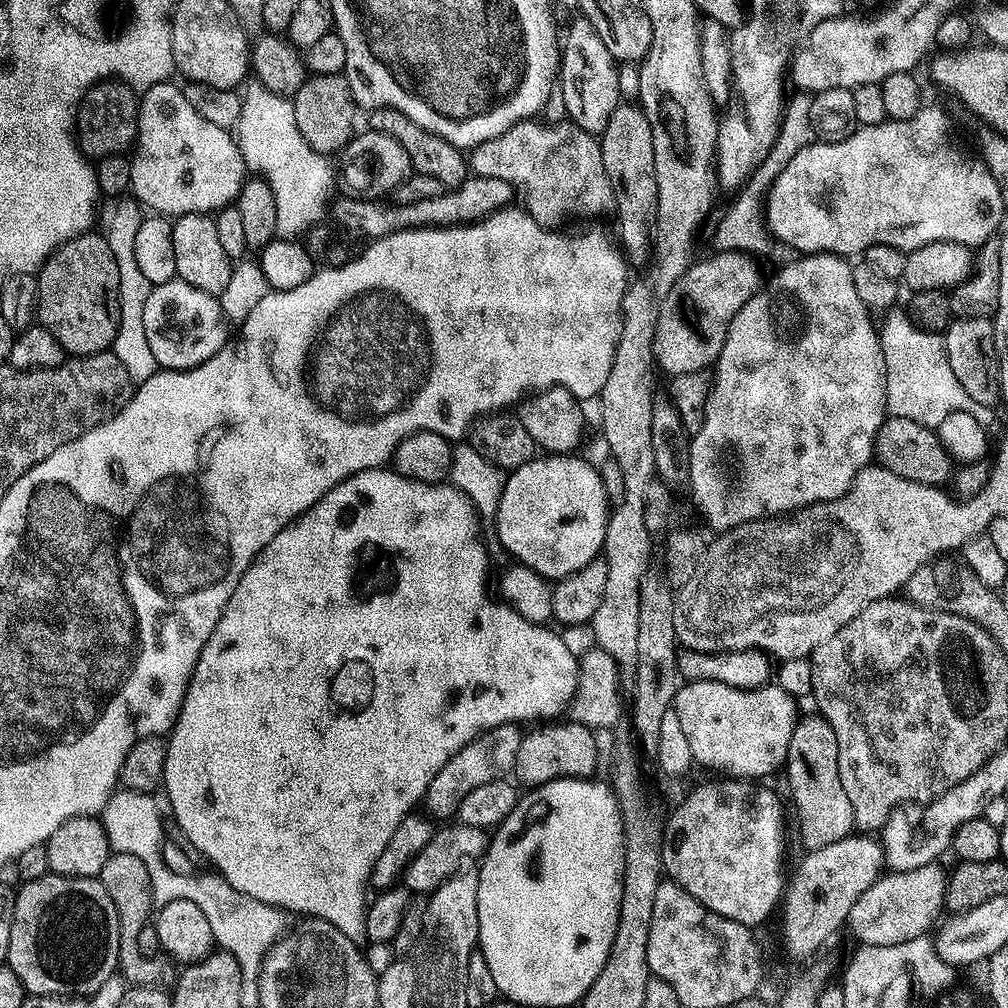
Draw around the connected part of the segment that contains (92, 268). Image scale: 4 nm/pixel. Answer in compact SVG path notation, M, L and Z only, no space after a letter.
M89 230L83 236L76 236L49 256L36 276L38 298L36 299L36 320L39 327L50 330L69 357L93 356L107 352L118 334L120 303L118 302L118 262L114 262L114 250L110 250L107 235Z

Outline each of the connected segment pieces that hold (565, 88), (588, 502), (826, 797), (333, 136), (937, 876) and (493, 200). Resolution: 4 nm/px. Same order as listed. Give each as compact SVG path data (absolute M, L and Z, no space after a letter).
M577 18L568 28L568 37L562 40L562 55L558 65L558 96L564 99L564 108L567 119L576 124L582 130L593 134L599 134L606 130L606 122L610 122L610 114L622 103L622 97L618 90L618 61L606 50L606 42L598 38L598 30L583 18Z
M540 454L530 462L526 462L522 466L511 469L507 473L504 481L504 489L502 490L502 498L498 502L498 510L496 511L496 519L494 521L494 529L496 528L496 536L500 539L500 544L513 557L511 558L517 564L523 564L532 572L536 572L539 576L544 577L549 582L559 582L565 580L568 576L573 576L578 570L582 570L591 560L597 559L601 555L604 547L604 539L606 538L606 526L608 525L608 517L610 515L610 505L606 498L606 490L602 490L602 478L600 477L600 469L595 463L587 464L584 460L579 460L576 454Z
M801 715L797 719L790 734L786 761L788 788L792 791L792 804L796 807L800 840L809 852L842 842L842 838L854 832L854 810L850 806L850 798L846 798L842 778L838 778L838 738L834 738L834 730L830 730L830 722L826 722L823 716L811 715Z
M342 74L309 75L295 96L291 97L291 101L294 106L294 122L298 122L302 138L306 138L306 142L310 142L314 150L325 154L336 154L348 145L354 135L352 127L356 124L358 105L352 99L352 91L346 77Z
M926 862L917 868L905 867L904 872L892 872L889 876L888 873L881 875L874 886L870 886L870 890L866 890L866 894L862 894L854 906L850 906L846 928L852 931L857 945L911 945L923 932L933 931L934 925L941 919L940 912L945 911L944 890L948 885L948 877L945 869L932 863L936 862Z
M469 175L468 179L460 183L456 188L449 188L438 198L425 198L422 202L410 202L409 204L397 204L379 200L361 200L351 194L341 195L341 200L333 199L330 204L330 216L333 216L344 228L357 232L360 236L368 236L369 241L381 240L383 236L389 236L395 232L408 232L412 228L455 228L462 224L475 224L478 220L484 220L488 216L502 208L509 207L513 203L514 193L512 188L502 182L500 178L482 178Z

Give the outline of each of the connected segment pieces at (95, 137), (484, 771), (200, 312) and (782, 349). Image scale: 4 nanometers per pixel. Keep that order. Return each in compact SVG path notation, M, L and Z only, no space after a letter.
M115 78L93 84L80 101L80 107L76 109L74 137L80 152L92 162L107 156L127 153L136 139L136 119L139 109L137 93L127 84Z
M503 724L497 728L491 728L488 732L483 732L480 736L474 737L466 746L459 748L454 758L450 758L450 762L446 762L446 766L442 766L438 774L434 774L434 782L430 782L426 797L426 805L428 804L429 808L427 811L433 817L455 817L462 798L466 798L470 790L475 790L485 782L505 779L516 766L522 735L521 729L518 729L516 724Z
M179 278L153 287L147 299L144 325L146 342L150 342L150 351L157 365L164 370L197 368L202 362L214 358L230 339L230 324L220 309L219 299Z
M804 254L804 255L801 255L801 256L800 256L800 257L799 257L799 258L792 258L792 259L796 259L796 260L792 260L792 261L790 261L790 262L789 262L789 264L788 264L788 265L786 265L786 266L785 266L785 268L784 268L784 269L782 269L782 270L781 270L781 272L776 272L776 273L774 273L774 274L773 274L773 276L772 276L772 281L770 281L770 282L769 282L769 284L768 284L768 281L767 281L767 283L765 283L765 284L764 284L764 285L763 285L763 287L761 287L761 288L760 288L760 289L759 289L759 290L757 290L757 291L756 291L756 293L755 293L755 294L754 294L754 295L753 295L753 296L751 296L751 298L749 298L749 299L748 299L748 301L747 301L747 302L746 302L746 306L742 306L742 310L738 310L738 314L734 314L734 318L733 318L733 319L732 319L732 321L731 321L731 322L730 322L730 326L729 326L729 327L728 327L728 333L727 333L727 334L726 334L726 338L725 338L725 339L724 339L724 345L723 345L723 346L722 346L722 350L721 350L721 351L720 351L720 356L719 356L719 358L717 358L717 360L716 360L716 363L715 363L715 365L714 365L714 373L715 373L715 372L716 372L716 380L715 380L715 376L714 376L714 383L713 383L713 384L712 384L712 385L711 385L711 387L709 387L709 389L708 389L708 401L707 401L707 402L706 402L706 410L705 410L705 411L704 411L704 421L703 421L703 422L702 422L702 430L698 430L698 431L697 431L697 432L696 432L696 433L694 433L694 435L693 435L693 436L692 436L692 437L691 437L691 440L690 440L690 443L689 443L689 446L688 446L688 449L689 449L689 450L690 450L690 478L689 478L689 479L688 479L688 482L687 482L687 487L688 487L688 488L689 488L689 489L691 489L691 488L692 488L692 500L693 500L693 502L694 502L694 503L696 503L696 508L697 508L697 510L698 510L698 511L700 511L700 512L701 512L701 514L702 514L702 515L704 515L704 520L705 520L705 522L706 522L706 523L708 523L708 524L709 524L709 526L710 526L710 527L712 527L712 528L713 528L713 530L714 530L714 531L713 531L713 533L716 533L716 534L725 534L725 533L728 533L728 532L731 532L731 531L732 531L732 530L733 530L733 529L735 529L735 528L741 528L741 527L743 527L743 526L744 526L744 525L748 525L748 524L753 524L753 523L755 523L755 521L756 521L756 520L767 520L767 519L769 519L769 518L780 518L780 517L783 517L783 516L784 516L784 515L785 515L785 514L796 514L796 513L798 513L798 512L800 512L800 510L801 510L801 509L804 509L804 508L808 508L808 507L809 507L809 506L811 506L811 505L812 505L812 504L824 504L824 503L825 503L825 502L827 502L827 501L828 501L828 500L836 500L836 499L837 499L837 498L839 498L839 497L840 497L840 496L844 496L844 495L846 495L846 494L847 494L847 492L848 492L848 491L849 491L849 490L850 490L850 486L851 486L851 485L852 485L852 483L853 483L853 482L854 482L854 478L855 478L855 477L856 477L856 476L857 476L857 475L858 475L858 474L859 474L859 472L861 472L861 471L862 471L862 470L863 470L863 468L866 468L866 467L869 467L869 465L871 465L871 464L872 464L872 463L873 463L873 460L874 460L874 453L875 453L875 451L876 451L876 436L877 436L877 434L879 434L879 430L880 430L880 427L882 427L882 426L883 426L883 425L884 425L884 422L885 422L885 419L886 419L886 413L887 413L887 412L888 412L888 407L887 407L887 406L886 406L886 362L885 362L885 361L884 361L884 355L883 355L883 354L882 354L882 346L881 346L881 345L880 345L880 338L879 338L879 335L878 335L878 331L876 331L876 329L875 329L875 328L874 328L874 326L873 326L873 325L872 325L872 318L873 318L873 313L872 313L872 312L871 312L871 311L870 311L870 309L869 309L869 308L868 308L868 307L867 307L867 306L866 306L866 305L865 305L865 304L864 304L864 303L863 303L863 302L862 302L862 298L858 298L858 290L854 290L854 274L853 274L853 273L852 273L852 264L851 264L851 263L849 263L849 261L848 261L848 260L847 260L847 259L845 259L845 257L843 257L843 256L833 256L833 255L831 255L831 254Z

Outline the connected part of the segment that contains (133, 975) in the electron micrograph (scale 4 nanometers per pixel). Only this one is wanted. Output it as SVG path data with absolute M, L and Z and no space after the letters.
M117 852L109 855L98 879L102 882L102 886L106 886L106 894L110 894L110 902L114 902L114 910L118 914L119 975L132 986L154 988L164 986L168 979L169 983L174 976L173 961L160 954L149 954L138 950L138 930L142 930L142 926L149 923L154 912L146 866L142 860L130 853Z

